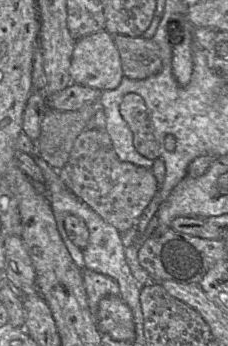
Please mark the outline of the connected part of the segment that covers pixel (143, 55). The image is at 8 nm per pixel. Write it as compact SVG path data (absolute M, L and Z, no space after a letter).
M113 35L119 51L124 77L133 80L146 79L162 70L158 45L152 39Z

